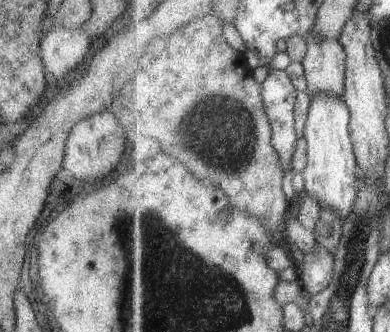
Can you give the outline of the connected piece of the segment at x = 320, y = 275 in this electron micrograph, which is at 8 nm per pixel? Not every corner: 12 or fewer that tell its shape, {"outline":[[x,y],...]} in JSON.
{"outline":[[316,246],[304,256],[299,281],[306,295],[326,290],[335,255]]}

